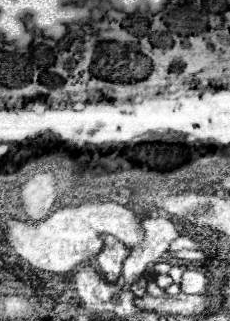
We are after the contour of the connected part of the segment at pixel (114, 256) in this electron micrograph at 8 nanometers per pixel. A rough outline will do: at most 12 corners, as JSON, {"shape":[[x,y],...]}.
{"shape":[[105,235],[97,261],[109,283],[117,283],[129,249]]}

